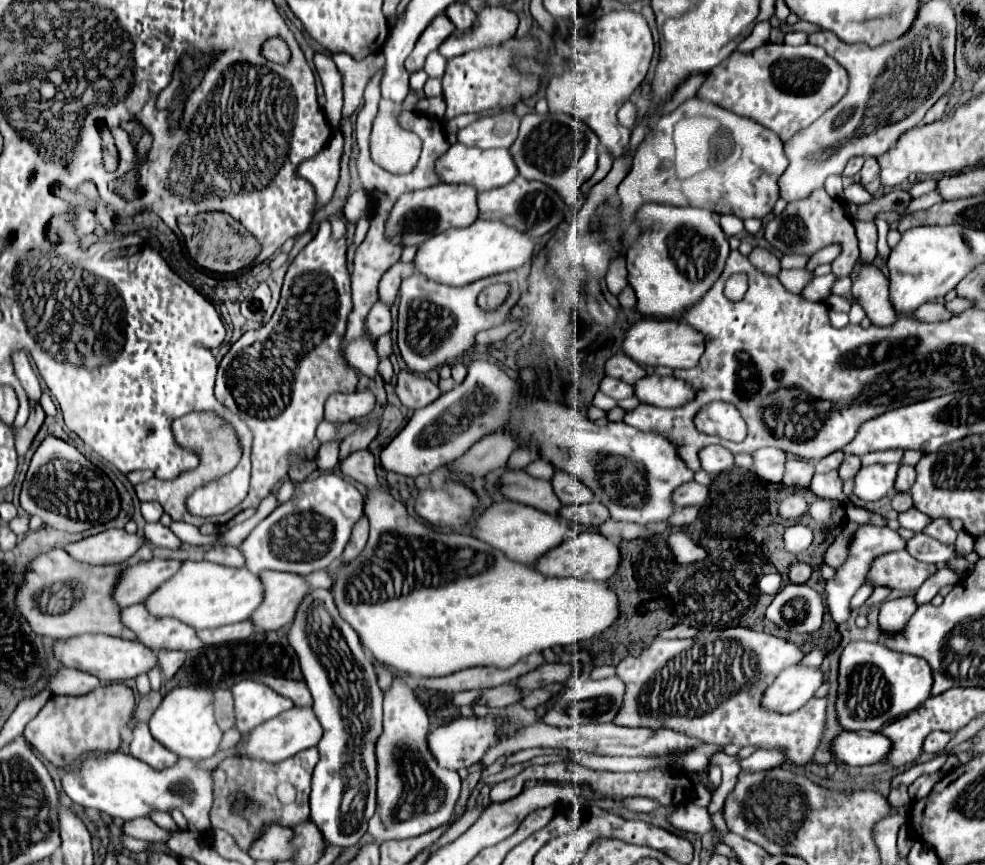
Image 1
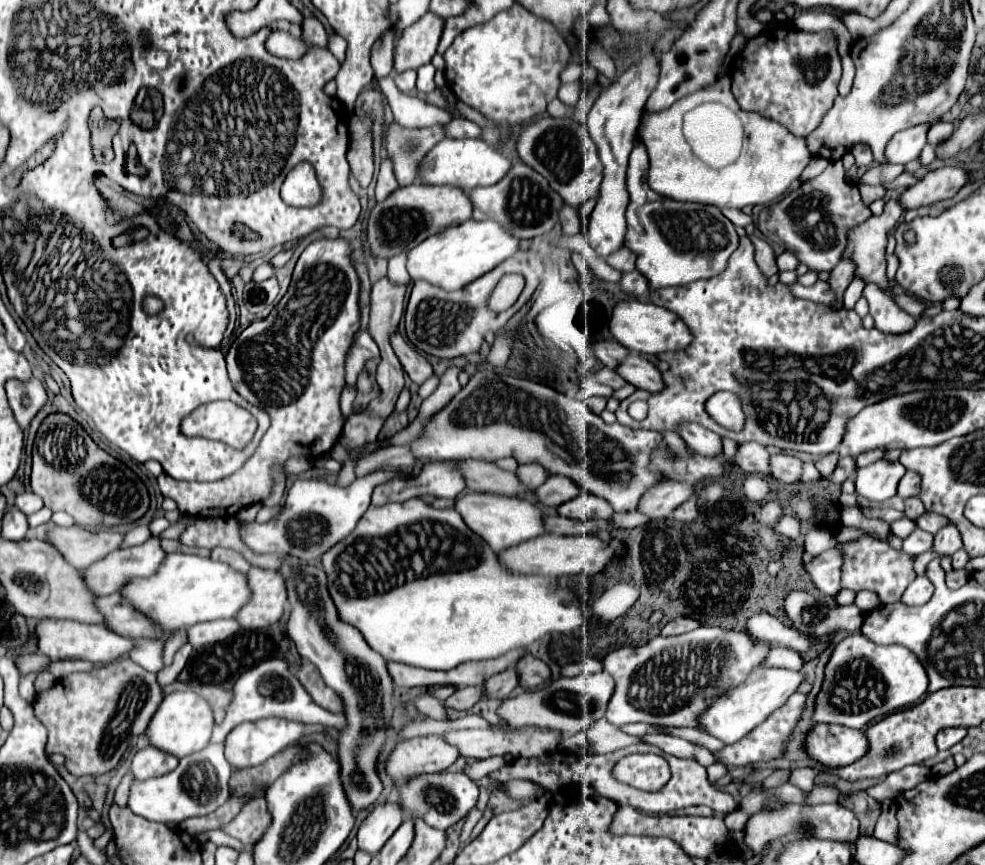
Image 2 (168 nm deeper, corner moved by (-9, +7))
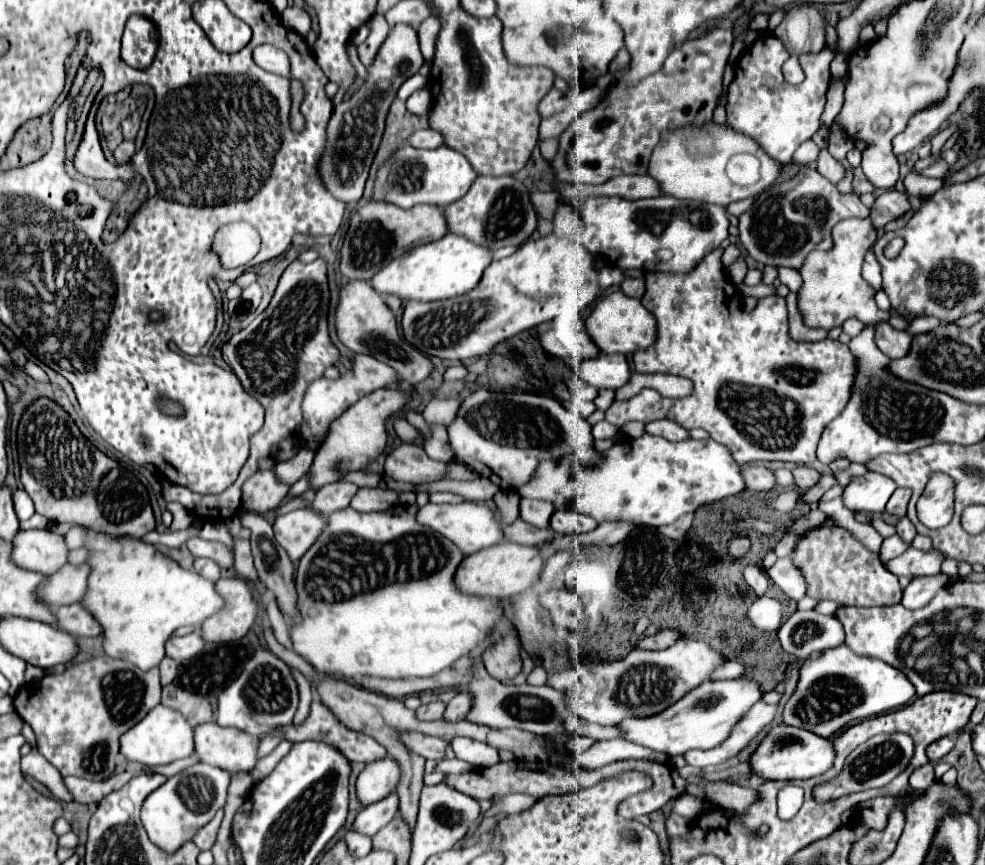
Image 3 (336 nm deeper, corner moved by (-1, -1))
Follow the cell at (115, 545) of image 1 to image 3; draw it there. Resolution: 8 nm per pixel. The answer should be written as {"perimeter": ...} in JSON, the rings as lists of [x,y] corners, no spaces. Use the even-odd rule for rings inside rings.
{"perimeter":[[[17,531],[11,541],[11,559],[17,567],[51,575],[67,563],[67,547],[61,535],[43,531]]]}

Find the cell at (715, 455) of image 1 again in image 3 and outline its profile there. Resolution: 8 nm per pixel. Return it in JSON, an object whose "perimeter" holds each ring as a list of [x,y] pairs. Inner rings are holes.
{"perimeter":[[[659,419],[659,421],[651,421],[645,425],[645,433],[649,435],[657,435],[663,437],[667,441],[679,441],[679,439],[687,439],[687,431],[683,427],[679,427],[677,423],[673,423],[671,419]]]}

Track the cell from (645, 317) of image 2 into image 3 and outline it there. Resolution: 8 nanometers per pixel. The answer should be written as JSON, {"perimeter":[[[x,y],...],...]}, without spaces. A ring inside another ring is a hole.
{"perimeter":[[[613,291],[605,299],[601,299],[591,315],[585,319],[585,329],[591,341],[601,349],[601,353],[633,353],[637,349],[645,349],[655,339],[655,319],[641,305],[639,299],[623,295],[623,291]]]}

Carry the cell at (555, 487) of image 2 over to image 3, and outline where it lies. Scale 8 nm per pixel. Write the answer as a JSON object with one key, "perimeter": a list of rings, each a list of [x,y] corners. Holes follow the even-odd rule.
{"perimeter":[[[521,499],[521,507],[519,507],[519,517],[527,523],[531,523],[537,529],[547,529],[549,527],[549,519],[553,515],[553,505],[545,503],[545,501],[537,501],[537,499]]]}

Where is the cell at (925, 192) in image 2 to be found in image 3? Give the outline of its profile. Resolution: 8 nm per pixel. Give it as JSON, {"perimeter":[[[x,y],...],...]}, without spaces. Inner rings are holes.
{"perimeter":[[[895,189],[883,191],[877,195],[873,207],[871,207],[871,223],[877,231],[881,231],[889,221],[901,217],[905,211],[909,211],[911,205],[907,201],[907,193],[899,193]]]}

